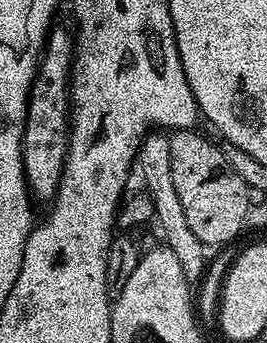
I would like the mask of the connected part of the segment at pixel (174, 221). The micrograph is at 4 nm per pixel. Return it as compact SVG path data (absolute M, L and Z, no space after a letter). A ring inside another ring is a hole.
M150 133L145 136L141 142L141 148L137 151L135 160L136 170L141 170L141 175L145 178L144 190L151 197L155 205L155 227L161 230L160 238L164 246L175 253L175 258L179 265L183 265L183 273L191 281L197 281L197 278L205 271L205 254L207 248L205 244L191 233L191 225L187 225L187 216L183 213L183 204L179 202L179 193L175 193L175 181L171 181L171 145L169 144L169 135L165 133Z

